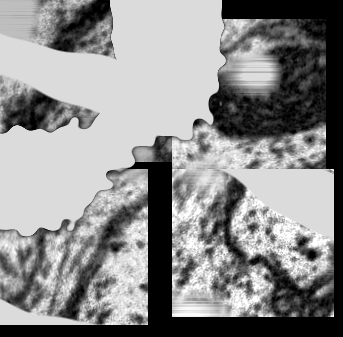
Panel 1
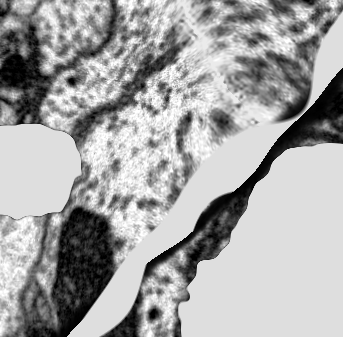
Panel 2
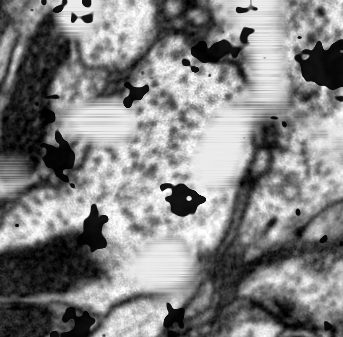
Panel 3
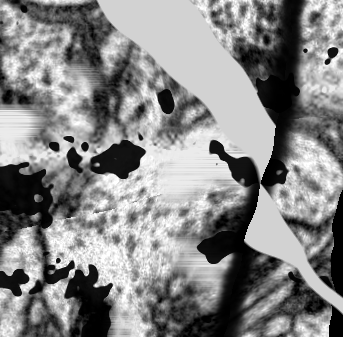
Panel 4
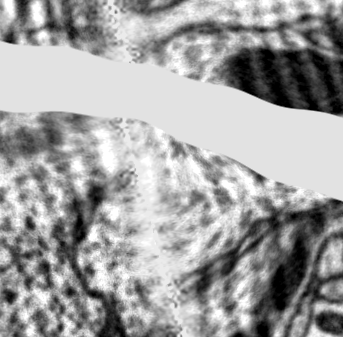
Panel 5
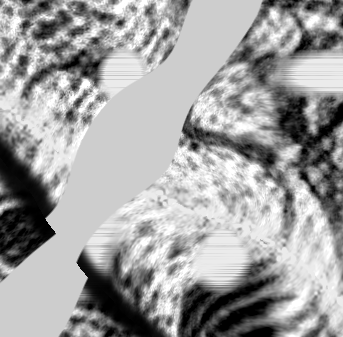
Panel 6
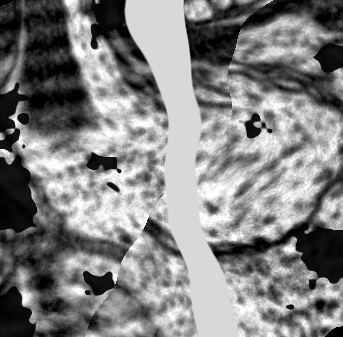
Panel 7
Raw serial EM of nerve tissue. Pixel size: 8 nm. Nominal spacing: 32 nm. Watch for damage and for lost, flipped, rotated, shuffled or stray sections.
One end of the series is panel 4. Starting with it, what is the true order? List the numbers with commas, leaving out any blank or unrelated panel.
4, 3, 7, 6, 5, 2, 1

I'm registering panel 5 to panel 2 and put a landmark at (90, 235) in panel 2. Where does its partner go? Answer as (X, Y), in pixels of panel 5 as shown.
(248, 82)

